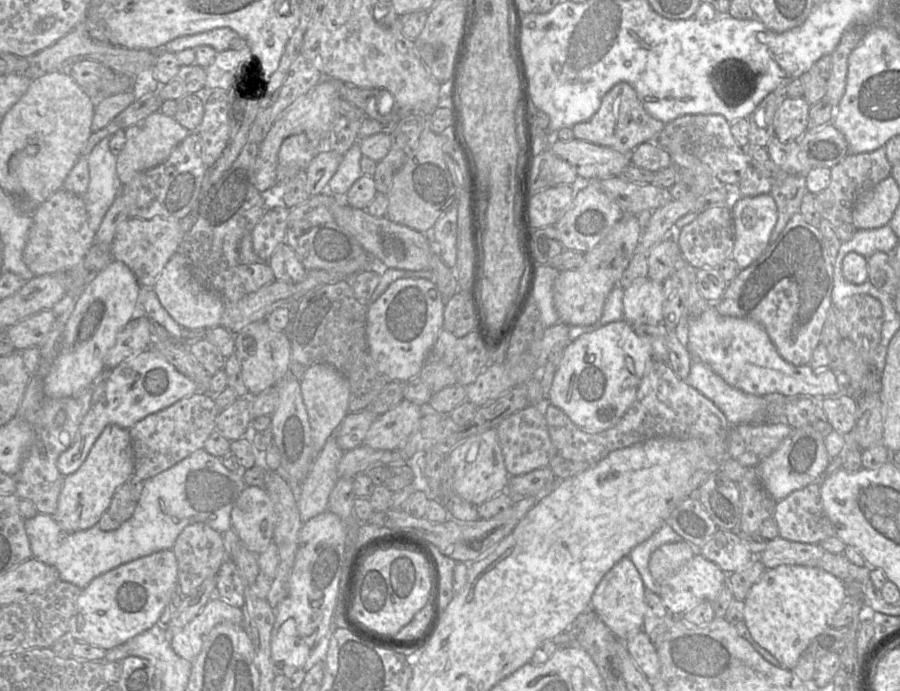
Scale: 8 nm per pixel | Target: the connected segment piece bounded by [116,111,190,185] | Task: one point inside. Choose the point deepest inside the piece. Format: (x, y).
(149, 142)

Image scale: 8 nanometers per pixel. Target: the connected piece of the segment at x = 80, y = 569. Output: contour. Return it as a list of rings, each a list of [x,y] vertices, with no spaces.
[[[201,448],[171,468],[144,481],[132,517],[124,521],[116,530],[103,531],[96,525],[87,530],[66,532],[51,515],[38,513],[33,518],[25,520],[25,531],[30,542],[32,557],[55,567],[59,572],[60,581],[72,583],[83,589],[95,577],[120,565],[155,552],[172,549],[177,537],[188,525],[203,523],[223,535],[232,527],[231,511],[246,487],[247,485],[241,474],[228,470],[220,458]]]

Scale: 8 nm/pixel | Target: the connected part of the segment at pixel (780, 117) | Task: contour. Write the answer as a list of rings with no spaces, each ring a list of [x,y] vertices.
[[[786,97],[774,116],[774,134],[782,142],[798,140],[807,129],[810,104],[804,97]]]

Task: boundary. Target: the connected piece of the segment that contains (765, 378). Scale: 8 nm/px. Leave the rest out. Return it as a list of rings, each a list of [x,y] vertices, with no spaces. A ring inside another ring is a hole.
[[[710,303],[699,317],[689,319],[687,350],[692,358],[710,366],[729,385],[749,394],[763,397],[771,394],[833,396],[841,392],[838,374],[832,369],[814,369],[809,364],[796,366],[786,361],[780,356],[761,324],[744,318],[722,316],[714,303]]]

